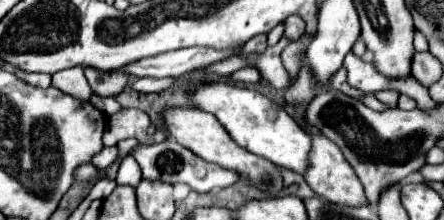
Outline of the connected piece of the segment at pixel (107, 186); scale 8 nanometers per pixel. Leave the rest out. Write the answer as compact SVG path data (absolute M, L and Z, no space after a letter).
M101 179L99 183L95 183L95 187L89 191L89 195L87 195L87 197L91 197L91 201L93 201L93 199L105 199L105 197L113 191L113 187L115 187L115 185L117 185L115 181Z

